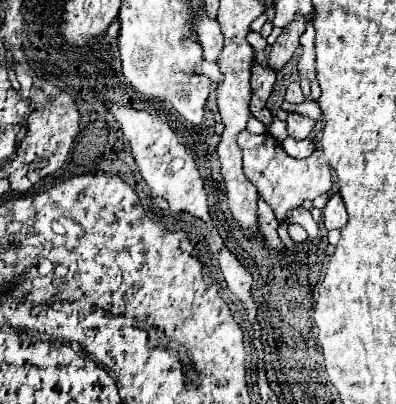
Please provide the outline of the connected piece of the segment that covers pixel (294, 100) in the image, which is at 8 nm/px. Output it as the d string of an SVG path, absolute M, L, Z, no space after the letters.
M293 82L293 84L289 84L289 88L287 88L287 94L285 94L285 100L287 100L289 104L301 104L301 102L305 100L305 96L303 96L303 92L301 92L301 86L299 86L299 82Z

